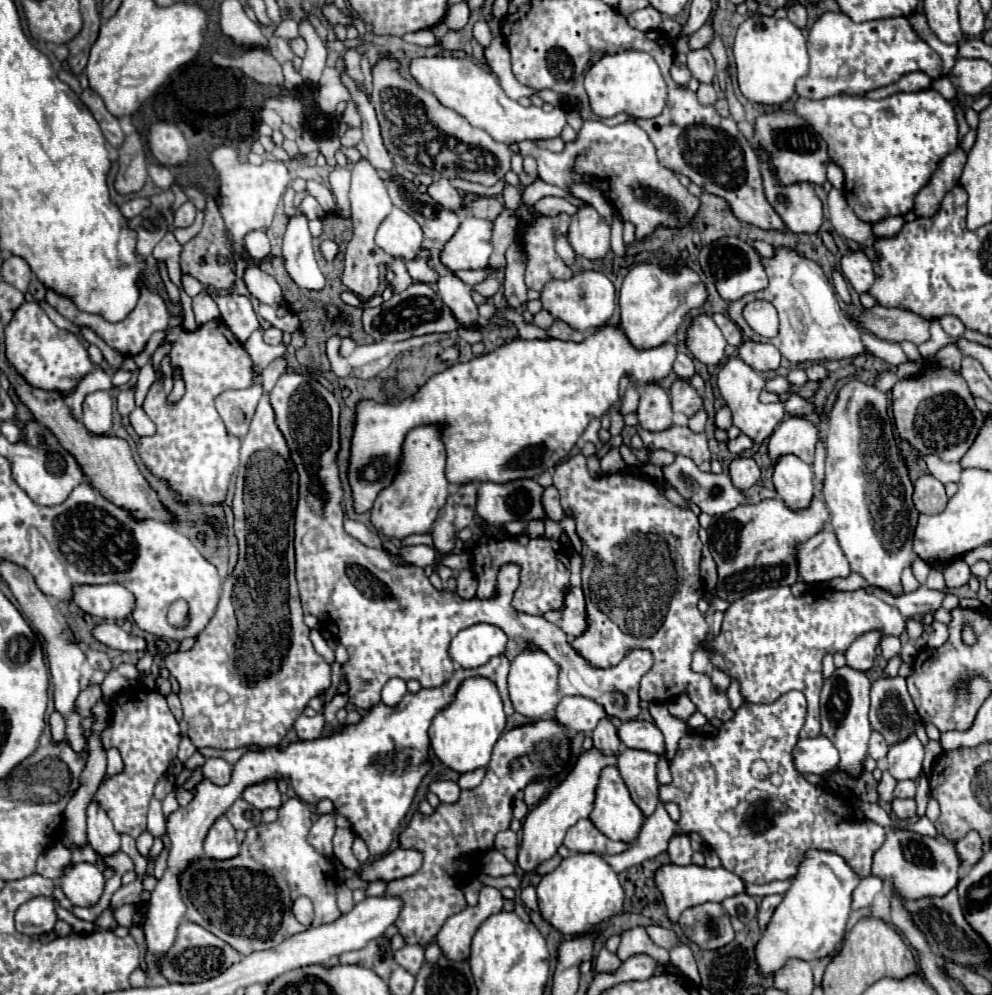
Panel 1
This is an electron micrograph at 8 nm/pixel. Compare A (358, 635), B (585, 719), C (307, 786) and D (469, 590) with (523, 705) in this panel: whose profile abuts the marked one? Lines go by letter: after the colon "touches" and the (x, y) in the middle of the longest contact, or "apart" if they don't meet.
A: touches (553, 661)
B: touches (557, 706)
C: touches (508, 688)
D: apart

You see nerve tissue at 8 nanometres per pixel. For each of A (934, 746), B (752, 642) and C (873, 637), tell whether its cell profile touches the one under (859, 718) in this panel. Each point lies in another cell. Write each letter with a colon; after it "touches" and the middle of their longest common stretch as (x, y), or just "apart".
A: apart
B: touches (819, 706)
C: touches (856, 668)

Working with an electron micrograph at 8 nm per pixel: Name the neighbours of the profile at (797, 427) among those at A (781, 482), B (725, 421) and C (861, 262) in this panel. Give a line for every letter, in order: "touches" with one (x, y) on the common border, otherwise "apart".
A: touches (795, 455)
B: apart
C: apart

